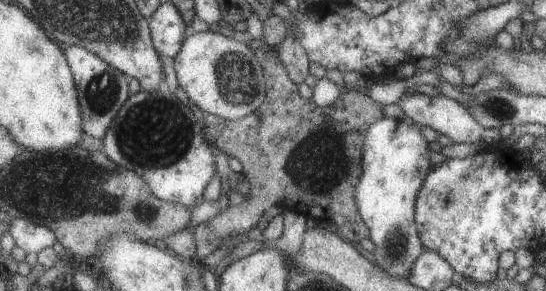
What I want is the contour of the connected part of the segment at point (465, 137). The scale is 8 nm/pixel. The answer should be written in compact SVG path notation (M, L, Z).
M414 93L413 95L407 95L398 105L403 111L404 116L411 122L435 130L438 134L448 137L453 144L473 144L480 142L481 139L483 139L485 143L498 143L502 140L501 133L499 133L498 130L482 129L469 116L469 113L466 113L466 109L463 109L456 101L448 99L441 94L435 97L428 97L427 95Z

